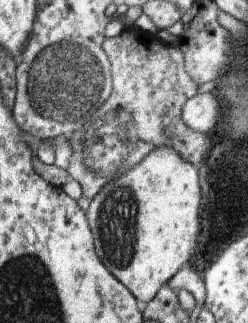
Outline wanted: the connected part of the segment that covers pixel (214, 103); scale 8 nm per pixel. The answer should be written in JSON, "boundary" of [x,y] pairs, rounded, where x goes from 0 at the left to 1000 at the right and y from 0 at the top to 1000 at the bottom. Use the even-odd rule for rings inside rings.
{"boundary":[[[867,285],[786,294],[730,331],[730,375],[819,415],[859,415],[887,365],[891,322]]]}

